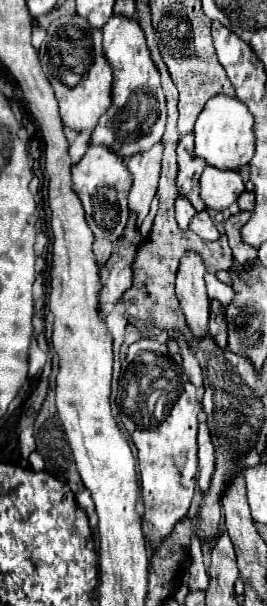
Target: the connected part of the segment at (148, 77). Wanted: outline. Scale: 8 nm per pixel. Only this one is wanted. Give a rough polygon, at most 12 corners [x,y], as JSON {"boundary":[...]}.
{"boundary":[[134,18],[102,28],[112,106],[90,144],[126,160],[158,144],[166,98]]}

